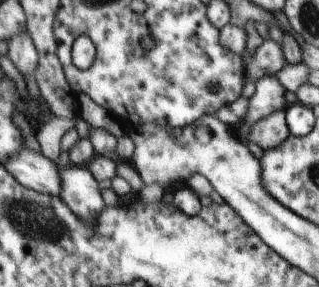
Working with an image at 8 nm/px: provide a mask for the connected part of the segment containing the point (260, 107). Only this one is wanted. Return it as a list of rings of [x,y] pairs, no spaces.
[[[267,75],[256,82],[256,92],[249,99],[246,113],[237,126],[241,138],[247,138],[252,126],[262,118],[279,109],[285,110],[287,104],[284,98],[286,90],[275,75]]]

